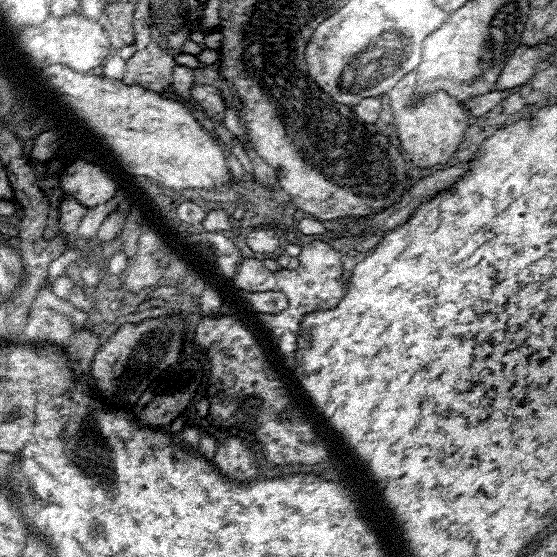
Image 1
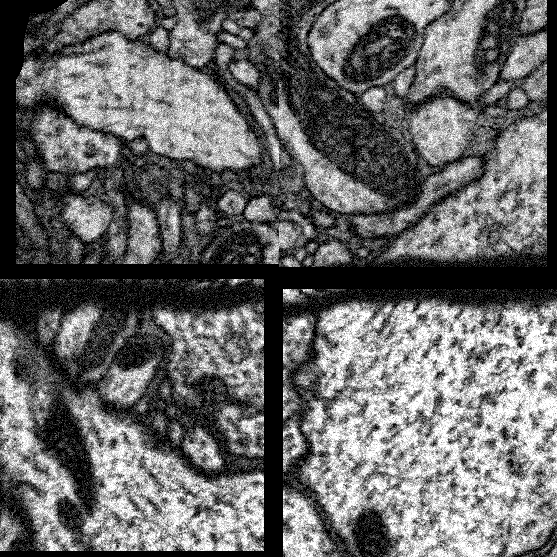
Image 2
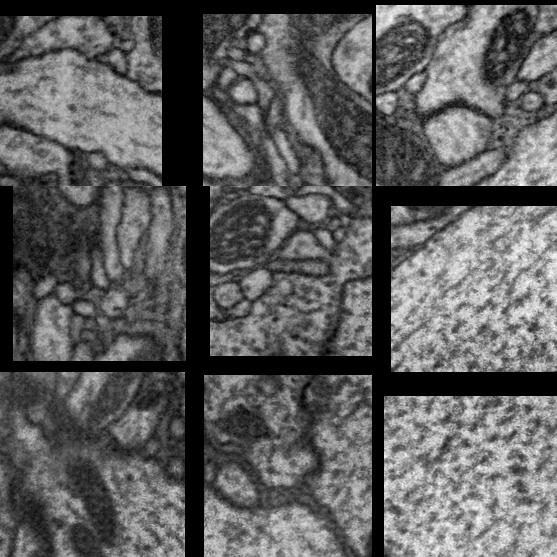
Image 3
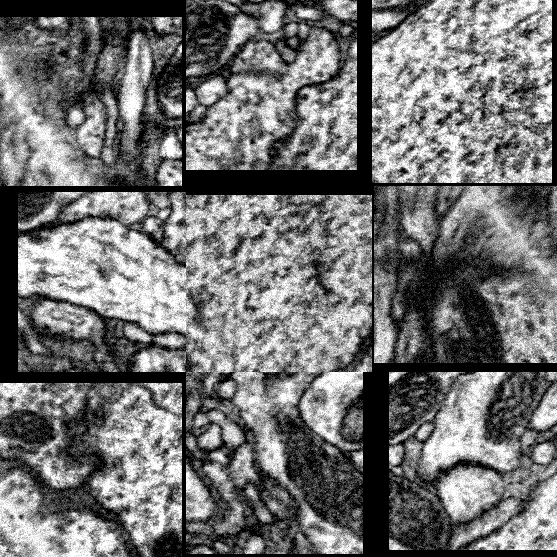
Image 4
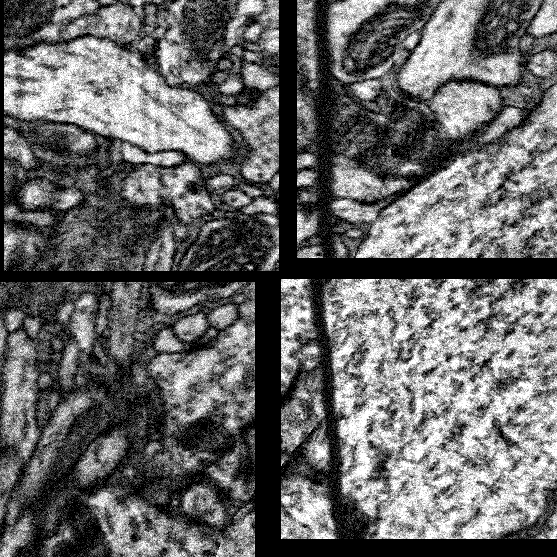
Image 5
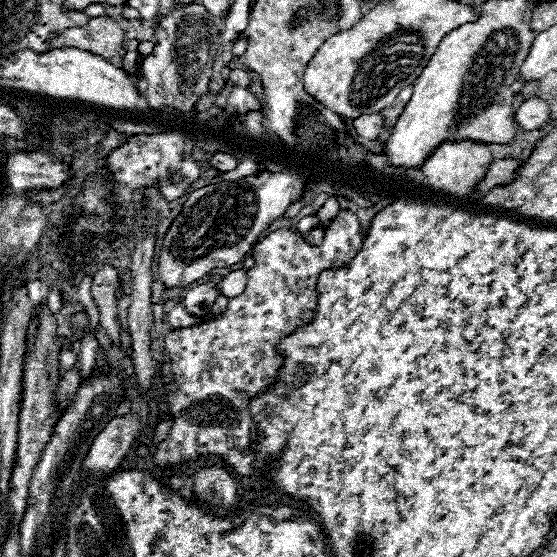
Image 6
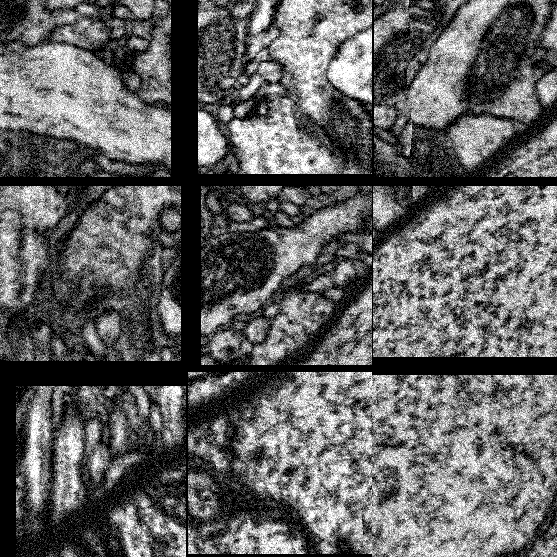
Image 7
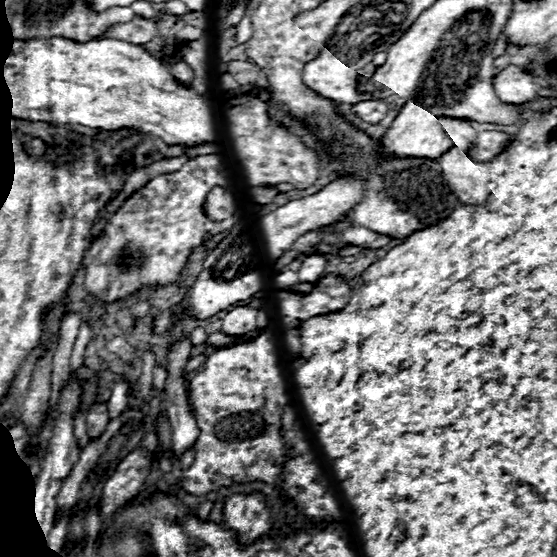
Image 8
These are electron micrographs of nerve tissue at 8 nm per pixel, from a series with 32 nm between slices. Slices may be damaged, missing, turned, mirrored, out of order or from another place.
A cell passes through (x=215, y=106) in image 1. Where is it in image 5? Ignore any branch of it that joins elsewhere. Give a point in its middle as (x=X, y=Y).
(x=234, y=86)

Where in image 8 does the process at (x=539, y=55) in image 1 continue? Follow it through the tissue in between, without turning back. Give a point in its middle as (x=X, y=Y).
(x=533, y=22)

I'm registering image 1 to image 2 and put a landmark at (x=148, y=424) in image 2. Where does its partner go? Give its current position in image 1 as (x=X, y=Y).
(x=178, y=445)

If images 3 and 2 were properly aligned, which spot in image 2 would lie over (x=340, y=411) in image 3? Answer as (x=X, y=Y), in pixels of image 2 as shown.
(x=324, y=394)

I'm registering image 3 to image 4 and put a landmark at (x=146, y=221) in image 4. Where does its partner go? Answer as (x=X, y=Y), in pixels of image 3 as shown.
(x=108, y=52)

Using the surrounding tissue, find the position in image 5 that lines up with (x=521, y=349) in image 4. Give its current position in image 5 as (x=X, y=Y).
(x=126, y=553)

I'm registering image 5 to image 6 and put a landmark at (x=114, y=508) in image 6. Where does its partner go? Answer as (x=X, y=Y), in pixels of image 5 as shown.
(x=95, y=529)

